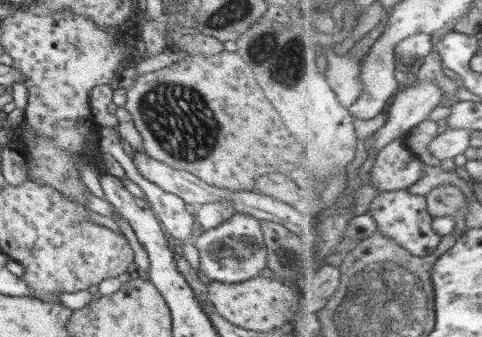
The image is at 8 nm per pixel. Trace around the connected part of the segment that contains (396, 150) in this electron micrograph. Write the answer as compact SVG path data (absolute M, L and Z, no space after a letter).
M399 137L376 156L369 179L379 192L399 191L419 182L424 168L426 163L405 144L405 137Z

